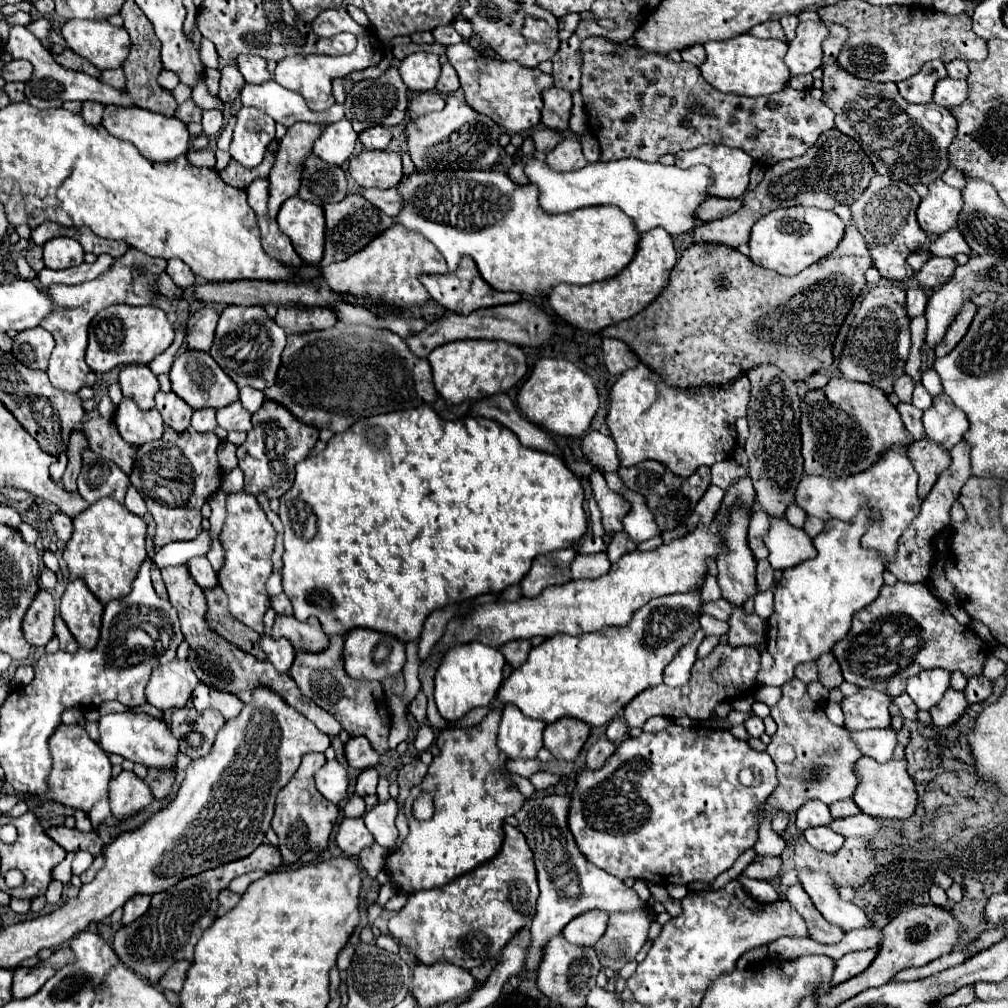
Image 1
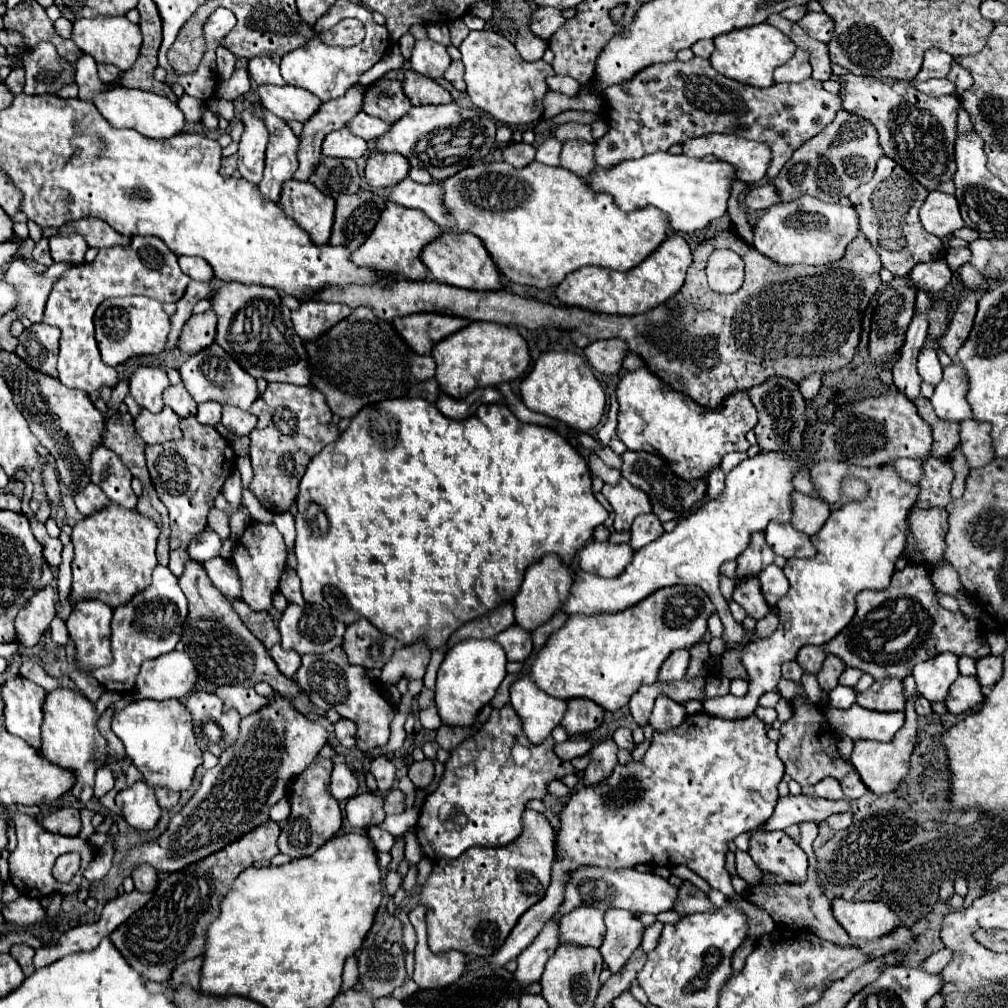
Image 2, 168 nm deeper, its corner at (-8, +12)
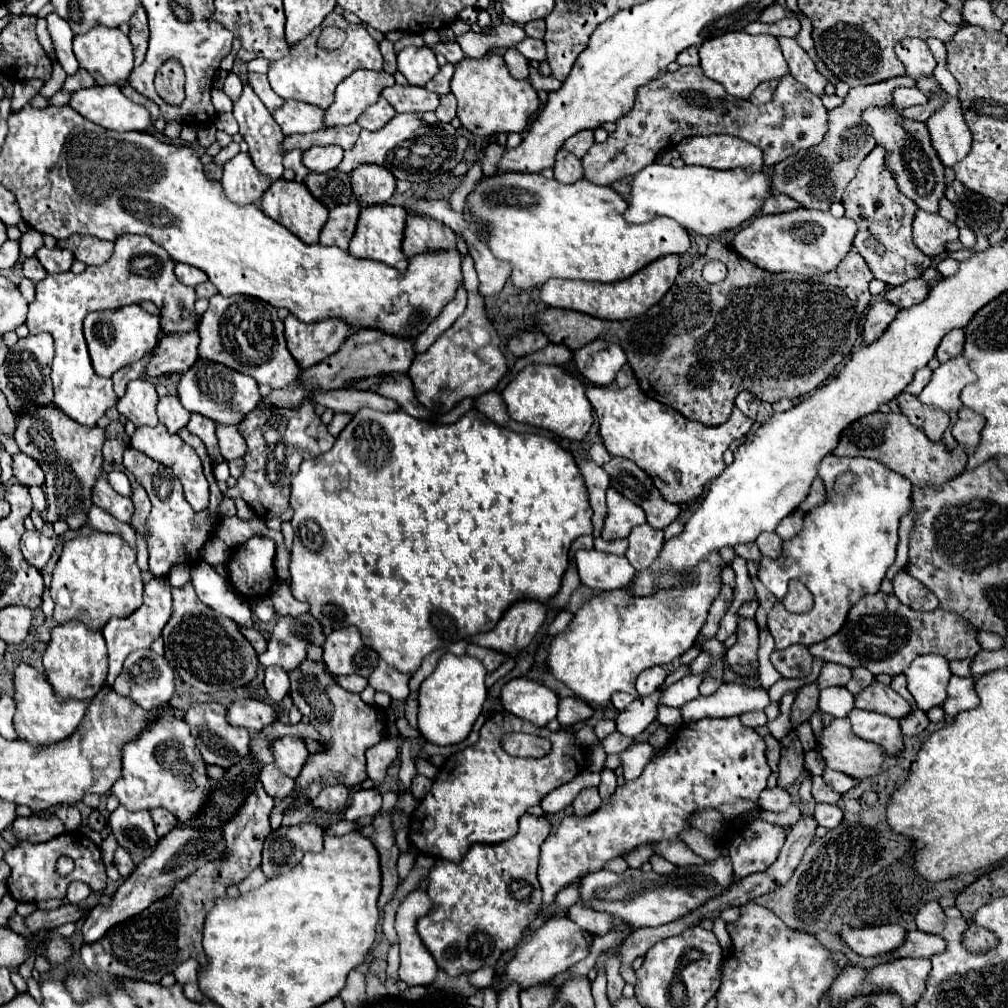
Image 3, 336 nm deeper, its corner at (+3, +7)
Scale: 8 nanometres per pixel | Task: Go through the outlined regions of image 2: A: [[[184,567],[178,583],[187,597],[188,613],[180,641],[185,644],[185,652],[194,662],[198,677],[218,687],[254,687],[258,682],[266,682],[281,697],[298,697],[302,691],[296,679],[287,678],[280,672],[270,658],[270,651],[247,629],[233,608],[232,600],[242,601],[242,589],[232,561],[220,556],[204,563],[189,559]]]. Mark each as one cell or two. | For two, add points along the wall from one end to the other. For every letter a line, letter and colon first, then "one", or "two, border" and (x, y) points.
A: two, border (202, 563), (201, 565), (210, 581), (231, 601)

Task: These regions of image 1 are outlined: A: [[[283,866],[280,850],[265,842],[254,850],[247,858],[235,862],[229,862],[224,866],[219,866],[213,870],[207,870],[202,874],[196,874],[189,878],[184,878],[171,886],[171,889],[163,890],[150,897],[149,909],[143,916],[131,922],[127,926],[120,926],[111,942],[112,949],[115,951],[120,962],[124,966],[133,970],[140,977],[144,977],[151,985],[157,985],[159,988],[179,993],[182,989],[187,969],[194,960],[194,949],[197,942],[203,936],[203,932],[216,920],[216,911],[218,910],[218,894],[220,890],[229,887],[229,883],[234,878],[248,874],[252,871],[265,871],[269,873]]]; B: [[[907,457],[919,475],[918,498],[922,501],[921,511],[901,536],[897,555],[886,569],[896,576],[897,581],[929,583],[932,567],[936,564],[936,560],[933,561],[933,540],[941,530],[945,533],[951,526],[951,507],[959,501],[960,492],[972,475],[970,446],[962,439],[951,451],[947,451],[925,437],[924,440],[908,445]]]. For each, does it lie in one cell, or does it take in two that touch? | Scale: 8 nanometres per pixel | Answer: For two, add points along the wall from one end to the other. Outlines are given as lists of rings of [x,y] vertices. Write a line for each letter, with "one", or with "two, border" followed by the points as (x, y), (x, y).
A: two, border (191, 961), (187, 959), (175, 961), (160, 977), (157, 984)
B: two, border (950, 451), (951, 460), (949, 465), (938, 476), (924, 501)

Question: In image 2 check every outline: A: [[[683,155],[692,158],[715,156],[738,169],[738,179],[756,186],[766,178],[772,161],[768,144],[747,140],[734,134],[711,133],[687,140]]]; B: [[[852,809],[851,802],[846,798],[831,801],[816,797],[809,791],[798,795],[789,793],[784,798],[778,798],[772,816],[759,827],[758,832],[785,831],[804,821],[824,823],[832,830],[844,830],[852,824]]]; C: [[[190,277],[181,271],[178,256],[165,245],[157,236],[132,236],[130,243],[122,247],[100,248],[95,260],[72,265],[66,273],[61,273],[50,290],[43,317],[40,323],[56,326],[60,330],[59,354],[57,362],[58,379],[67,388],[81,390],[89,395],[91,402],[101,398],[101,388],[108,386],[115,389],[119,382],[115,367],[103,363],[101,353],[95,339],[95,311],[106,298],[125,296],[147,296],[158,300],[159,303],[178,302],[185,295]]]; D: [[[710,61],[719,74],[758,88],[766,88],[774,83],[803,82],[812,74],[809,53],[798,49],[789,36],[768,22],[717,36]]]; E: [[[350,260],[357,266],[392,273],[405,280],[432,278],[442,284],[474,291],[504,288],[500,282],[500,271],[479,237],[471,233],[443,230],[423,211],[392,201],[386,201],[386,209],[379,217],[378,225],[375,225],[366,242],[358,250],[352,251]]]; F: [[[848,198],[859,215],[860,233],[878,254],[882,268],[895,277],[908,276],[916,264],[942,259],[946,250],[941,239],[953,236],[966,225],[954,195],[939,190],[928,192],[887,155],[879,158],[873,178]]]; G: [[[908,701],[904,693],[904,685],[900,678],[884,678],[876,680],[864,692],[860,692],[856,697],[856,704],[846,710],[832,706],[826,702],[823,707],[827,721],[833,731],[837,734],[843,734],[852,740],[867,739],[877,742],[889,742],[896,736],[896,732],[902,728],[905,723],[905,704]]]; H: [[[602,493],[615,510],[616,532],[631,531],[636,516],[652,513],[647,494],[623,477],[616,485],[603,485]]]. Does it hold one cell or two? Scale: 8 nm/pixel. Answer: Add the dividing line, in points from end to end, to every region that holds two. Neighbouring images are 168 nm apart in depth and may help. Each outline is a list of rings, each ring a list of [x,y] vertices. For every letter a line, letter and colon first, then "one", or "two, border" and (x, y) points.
A: one
B: two, border (850, 812), (831, 814), (824, 822)
C: one
D: two, border (798, 49), (772, 73), (774, 82)
E: two, border (443, 230), (419, 254), (420, 261), (427, 269), (429, 277)
F: two, border (930, 193), (922, 202), (918, 210), (918, 216), (922, 226), (940, 239)
G: two, border (856, 703), (868, 709), (879, 711), (902, 711)
H: one

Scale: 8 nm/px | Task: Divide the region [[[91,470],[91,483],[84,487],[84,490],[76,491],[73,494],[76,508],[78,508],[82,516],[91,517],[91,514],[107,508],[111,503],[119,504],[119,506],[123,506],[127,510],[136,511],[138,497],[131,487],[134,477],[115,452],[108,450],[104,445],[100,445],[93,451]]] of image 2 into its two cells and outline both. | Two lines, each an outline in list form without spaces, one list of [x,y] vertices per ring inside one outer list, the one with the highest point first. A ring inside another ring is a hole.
[[[100,445],[93,451],[91,470],[91,483],[99,486],[112,503],[136,511],[138,497],[131,487],[134,477],[115,452]]]
[[[89,483],[84,490],[76,491],[73,495],[76,508],[84,517],[91,517],[91,514],[107,508],[112,503],[107,494],[93,483]]]

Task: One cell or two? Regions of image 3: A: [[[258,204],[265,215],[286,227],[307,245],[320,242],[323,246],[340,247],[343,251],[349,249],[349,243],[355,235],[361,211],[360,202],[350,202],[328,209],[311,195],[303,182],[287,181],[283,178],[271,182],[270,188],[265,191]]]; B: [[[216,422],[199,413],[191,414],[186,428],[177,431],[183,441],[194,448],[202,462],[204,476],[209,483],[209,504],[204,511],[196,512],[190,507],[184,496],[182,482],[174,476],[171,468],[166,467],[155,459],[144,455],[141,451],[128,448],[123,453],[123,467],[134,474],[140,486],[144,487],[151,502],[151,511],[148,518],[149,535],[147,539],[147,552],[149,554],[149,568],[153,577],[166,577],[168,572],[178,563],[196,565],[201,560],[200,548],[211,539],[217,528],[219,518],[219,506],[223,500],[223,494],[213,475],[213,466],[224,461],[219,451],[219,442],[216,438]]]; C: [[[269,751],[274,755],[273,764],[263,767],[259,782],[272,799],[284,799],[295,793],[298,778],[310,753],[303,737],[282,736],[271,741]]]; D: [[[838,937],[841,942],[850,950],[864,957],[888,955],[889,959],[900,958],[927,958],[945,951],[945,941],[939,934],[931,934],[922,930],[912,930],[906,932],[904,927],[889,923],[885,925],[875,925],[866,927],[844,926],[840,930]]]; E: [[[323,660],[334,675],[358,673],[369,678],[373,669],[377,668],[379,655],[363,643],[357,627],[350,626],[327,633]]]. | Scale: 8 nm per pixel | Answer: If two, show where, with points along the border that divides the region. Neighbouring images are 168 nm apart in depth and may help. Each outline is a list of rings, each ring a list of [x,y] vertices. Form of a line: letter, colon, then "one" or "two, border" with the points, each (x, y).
A: two, border (329, 209), (327, 219), (318, 236), (319, 241)
B: two, border (185, 428), (203, 443), (213, 465)
C: two, border (272, 765), (283, 772), (294, 780)
D: two, border (906, 932), (900, 944), (887, 954)
E: one

